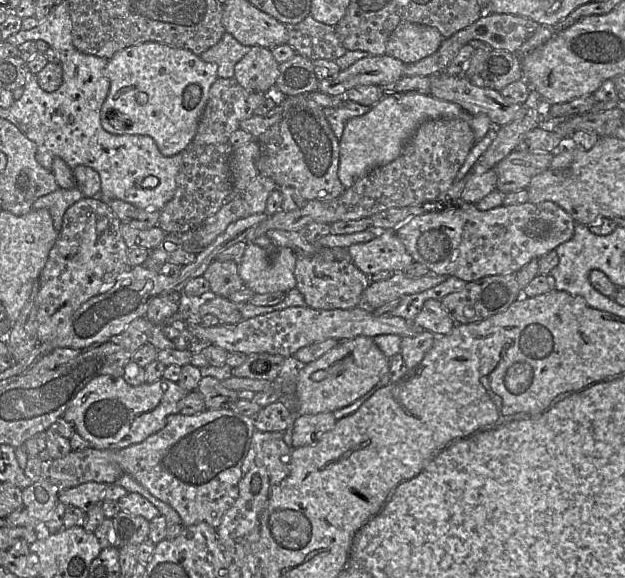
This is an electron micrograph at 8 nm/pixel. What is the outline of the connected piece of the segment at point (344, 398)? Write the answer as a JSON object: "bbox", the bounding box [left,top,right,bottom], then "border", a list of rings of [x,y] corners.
{"bbox":[295,336,389,416],"border":[[[359,336],[340,343],[314,362],[306,364],[295,381],[295,416],[334,412],[364,396],[389,372],[389,359],[373,338]]]}

